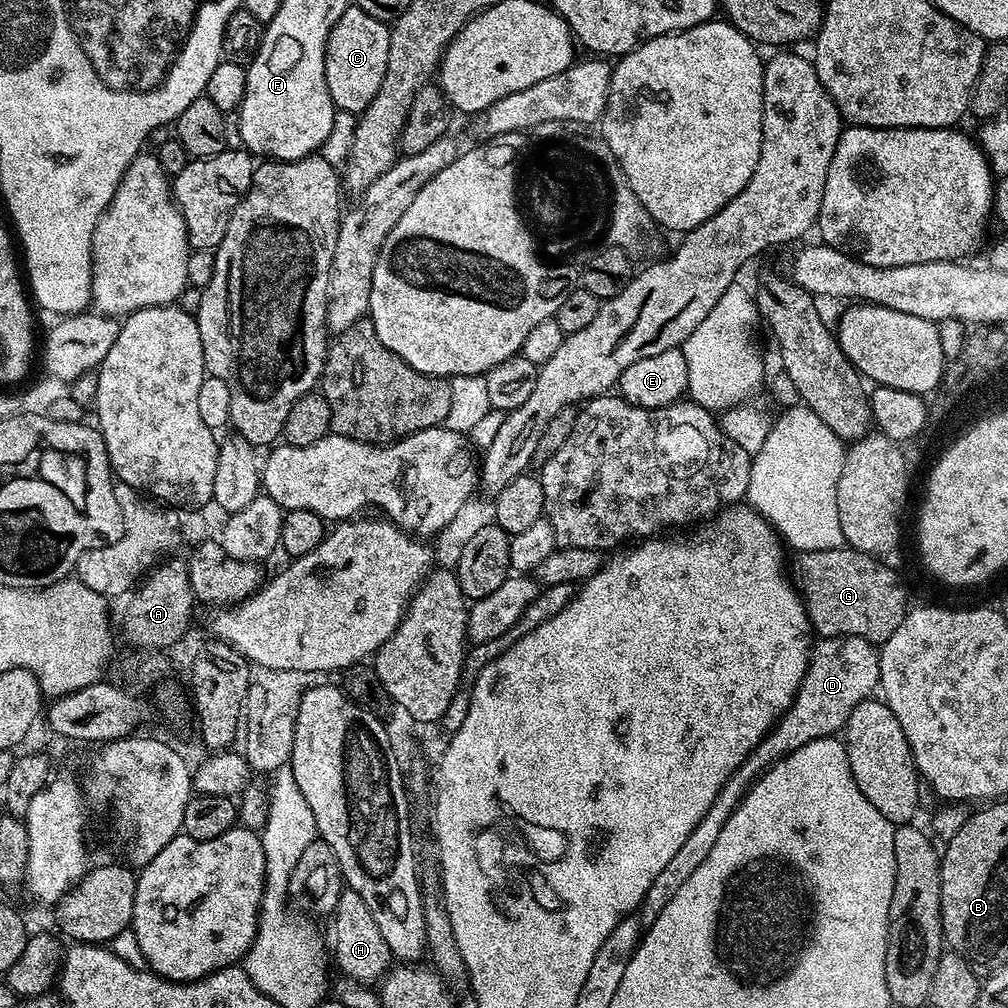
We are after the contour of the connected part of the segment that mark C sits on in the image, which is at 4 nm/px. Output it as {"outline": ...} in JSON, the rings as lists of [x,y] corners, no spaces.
{"outline":[[[349,6],[342,18],[334,22],[326,42],[326,86],[339,111],[359,114],[374,102],[390,62],[391,33],[391,27],[385,21],[370,18],[366,10],[358,10],[355,6]]]}

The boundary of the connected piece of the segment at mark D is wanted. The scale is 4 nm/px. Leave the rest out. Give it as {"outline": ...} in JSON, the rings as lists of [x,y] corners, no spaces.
{"outline":[[[830,636],[821,639],[813,647],[812,655],[808,658],[808,669],[798,686],[792,705],[780,715],[772,729],[762,738],[762,742],[758,742],[758,746],[750,750],[738,770],[734,770],[734,774],[726,778],[722,790],[718,790],[718,795],[714,797],[710,810],[702,814],[702,822],[698,822],[694,830],[690,830],[686,842],[682,842],[674,858],[670,858],[669,864],[658,873],[658,878],[650,882],[650,890],[644,895],[644,901],[638,908],[639,919],[645,925],[656,921],[666,902],[670,902],[670,898],[678,894],[682,882],[686,882],[686,878],[690,878],[690,874],[694,874],[694,870],[698,870],[698,866],[706,862],[706,854],[710,854],[718,834],[722,834],[722,826],[726,826],[730,814],[758,777],[794,750],[806,746],[806,742],[814,742],[827,736],[835,737],[845,727],[854,708],[877,691],[879,682],[880,654],[877,645],[868,640],[860,636]]]}

